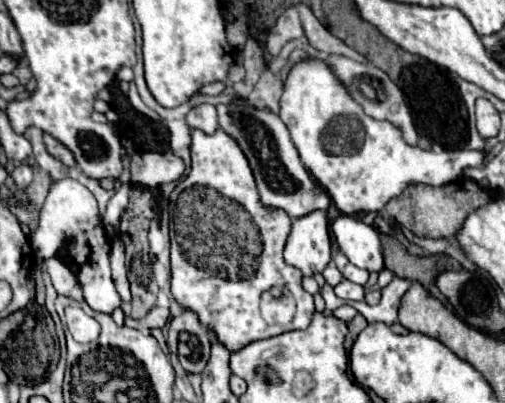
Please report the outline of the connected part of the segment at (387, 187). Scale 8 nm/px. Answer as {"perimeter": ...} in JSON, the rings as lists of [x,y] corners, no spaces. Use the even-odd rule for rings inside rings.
{"perimeter":[[[303,60],[303,62],[299,62],[299,64],[295,64],[293,68],[291,68],[291,72],[289,72],[289,76],[287,76],[287,80],[285,80],[285,86],[283,86],[283,96],[281,96],[281,100],[279,100],[279,106],[281,106],[281,110],[279,110],[279,116],[281,116],[281,120],[285,122],[285,126],[287,126],[287,130],[289,130],[289,134],[291,134],[291,140],[293,140],[293,144],[295,144],[295,148],[297,148],[297,152],[299,152],[299,156],[301,156],[301,162],[303,162],[303,166],[307,168],[307,172],[323,186],[323,190],[329,194],[329,198],[333,200],[333,204],[343,212],[343,214],[357,214],[357,212],[379,212],[391,198],[395,198],[395,196],[399,196],[409,184],[433,184],[433,186],[441,186],[441,184],[449,184],[449,182],[453,182],[453,180],[457,180],[461,174],[463,174],[463,170],[465,168],[475,168],[475,166],[481,166],[483,164],[483,158],[485,158],[485,154],[483,152],[477,152],[477,150],[445,150],[445,152],[439,152],[439,154],[435,154],[435,152],[427,152],[427,150],[421,150],[421,148],[417,148],[417,146],[409,146],[403,138],[401,138],[401,132],[397,132],[397,128],[393,128],[393,124],[389,124],[389,122],[379,122],[379,120],[373,120],[371,116],[367,116],[365,112],[361,112],[361,106],[349,96],[349,92],[345,92],[345,88],[341,88],[341,84],[337,84],[337,78],[333,76],[333,72],[329,72],[329,66],[323,62],[323,60]],[[339,118],[345,118],[345,122],[343,124],[339,124],[337,128],[333,128],[333,130],[337,130],[337,132],[327,132],[327,126],[329,124],[333,124],[333,120],[339,120]]]}

